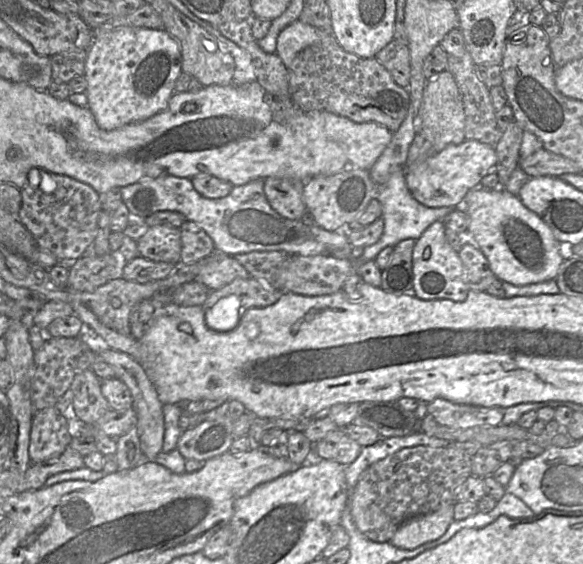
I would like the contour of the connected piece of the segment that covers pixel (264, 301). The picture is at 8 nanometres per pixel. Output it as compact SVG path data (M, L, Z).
M252 277L248 279L236 278L220 289L211 291L202 306L207 310L222 298L230 295L235 295L239 299L239 314L241 316L250 308L273 305L280 298L281 292Z

